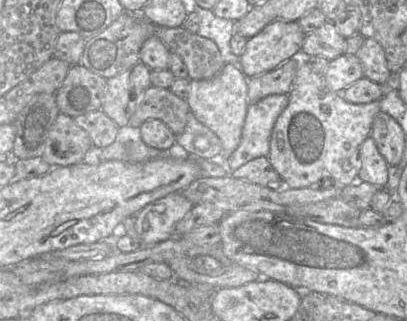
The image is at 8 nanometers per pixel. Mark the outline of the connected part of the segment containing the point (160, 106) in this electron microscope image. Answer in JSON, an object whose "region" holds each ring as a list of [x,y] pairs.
{"region":[[[149,86],[134,113],[128,126],[139,127],[148,119],[159,119],[177,136],[183,133],[190,112],[187,100],[173,94],[169,88]]]}

